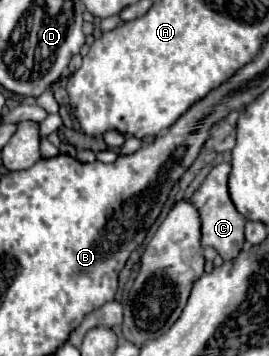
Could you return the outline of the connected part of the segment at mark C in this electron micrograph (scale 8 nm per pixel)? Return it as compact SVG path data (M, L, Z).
M228 162L216 164L206 174L204 182L194 190L192 200L190 200L200 214L202 246L216 250L216 254L220 254L222 260L234 260L240 254L240 250L244 246L244 224L246 224L246 218L236 210L234 202L230 200L228 174L230 174L230 164Z

